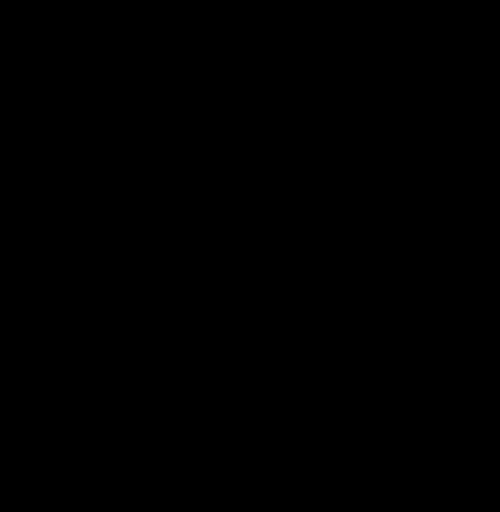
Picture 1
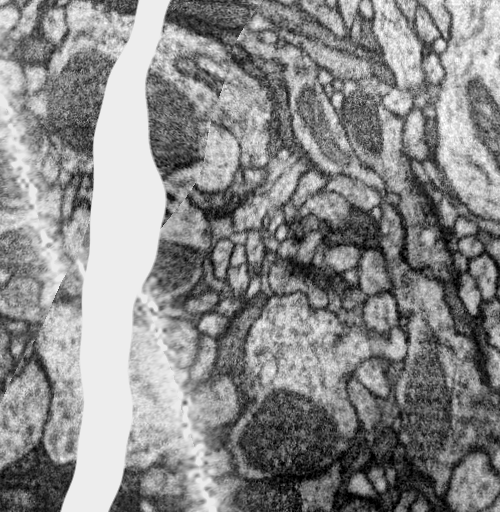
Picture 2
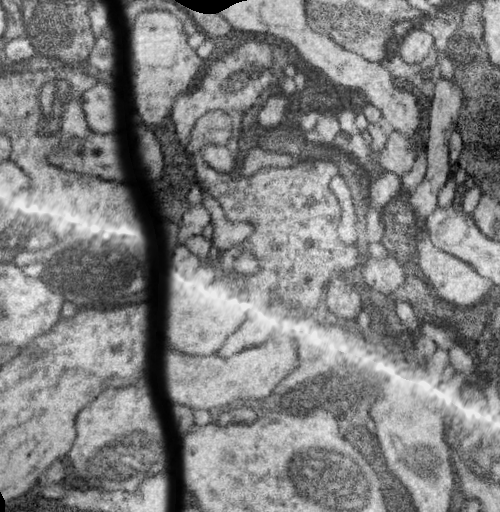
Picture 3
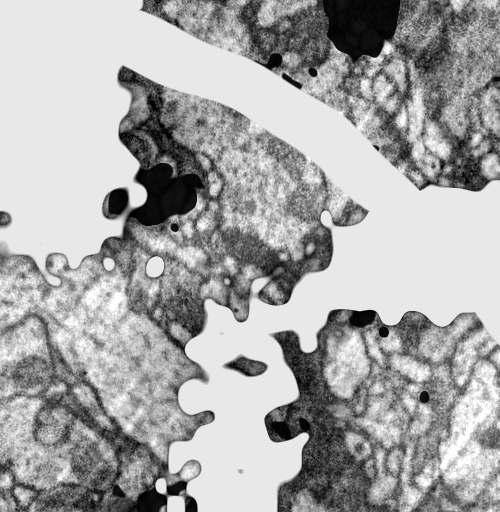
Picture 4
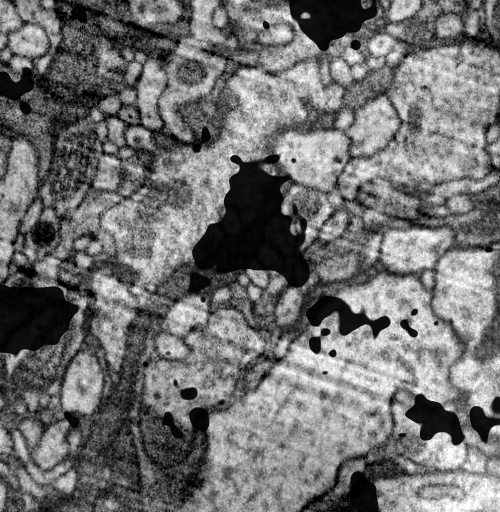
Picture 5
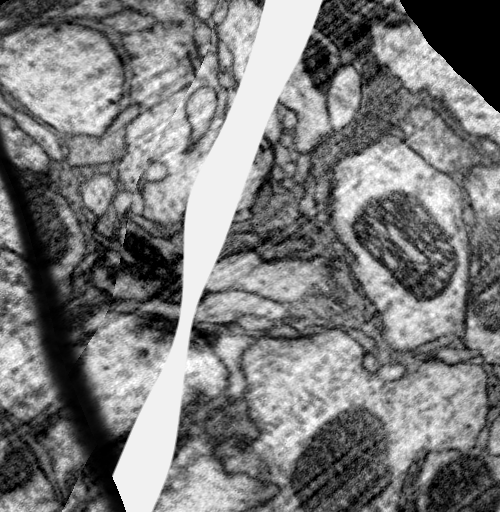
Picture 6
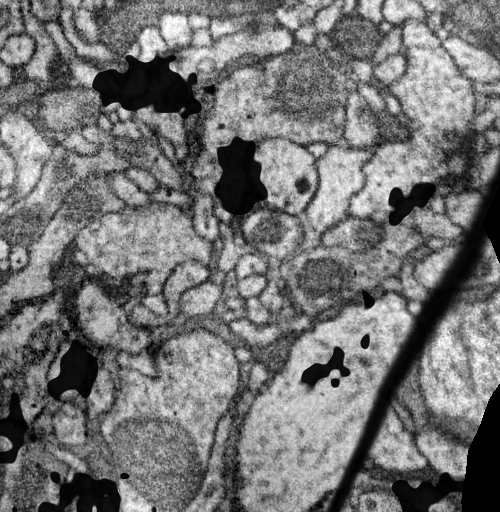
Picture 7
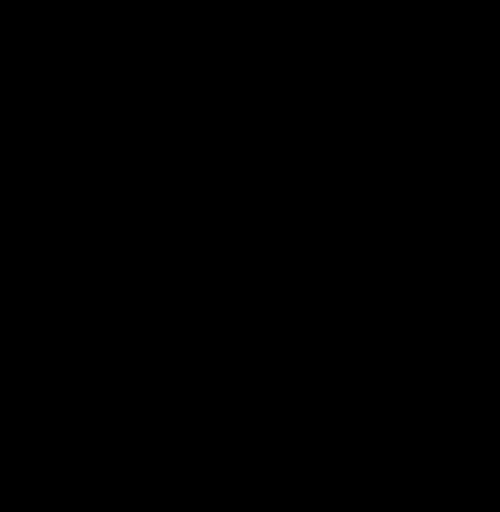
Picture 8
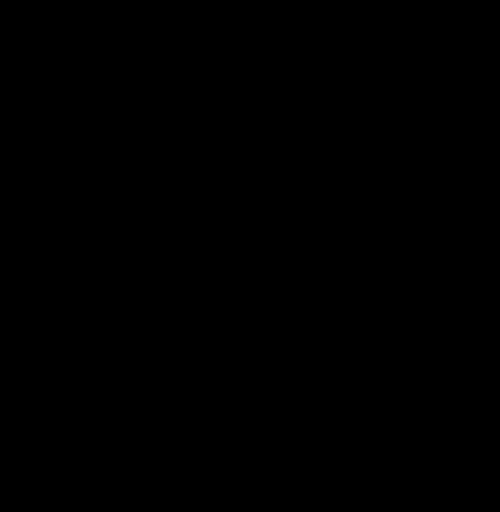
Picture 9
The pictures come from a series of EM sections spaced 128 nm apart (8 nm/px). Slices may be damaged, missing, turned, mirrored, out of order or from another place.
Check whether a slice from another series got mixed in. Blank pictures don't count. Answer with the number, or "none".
6

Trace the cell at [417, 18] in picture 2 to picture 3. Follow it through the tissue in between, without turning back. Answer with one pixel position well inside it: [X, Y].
[414, 50]

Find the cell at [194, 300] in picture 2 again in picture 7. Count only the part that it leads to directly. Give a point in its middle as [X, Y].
[255, 312]

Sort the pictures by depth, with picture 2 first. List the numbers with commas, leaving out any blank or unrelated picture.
2, 7, 5, 4, 3

